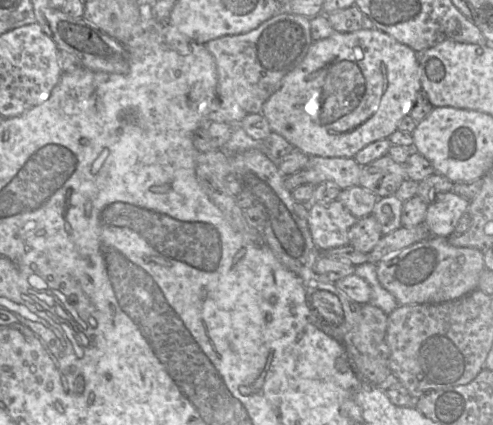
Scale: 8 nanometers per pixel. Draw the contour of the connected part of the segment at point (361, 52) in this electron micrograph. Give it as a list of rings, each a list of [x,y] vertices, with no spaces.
[[[361,29],[354,32],[341,33],[334,31],[325,39],[313,41],[302,61],[283,79],[280,88],[264,103],[261,114],[267,119],[272,132],[284,137],[294,146],[309,156],[322,157],[354,157],[361,149],[372,142],[388,138],[398,129],[399,122],[416,105],[415,97],[422,90],[420,81],[420,66],[418,53],[405,44],[398,42],[394,37],[381,30]]]

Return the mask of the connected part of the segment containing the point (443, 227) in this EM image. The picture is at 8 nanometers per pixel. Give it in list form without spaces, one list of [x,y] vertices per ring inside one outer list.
[[[451,191],[439,194],[428,205],[423,222],[431,236],[448,237],[452,234],[469,203],[469,200]]]

